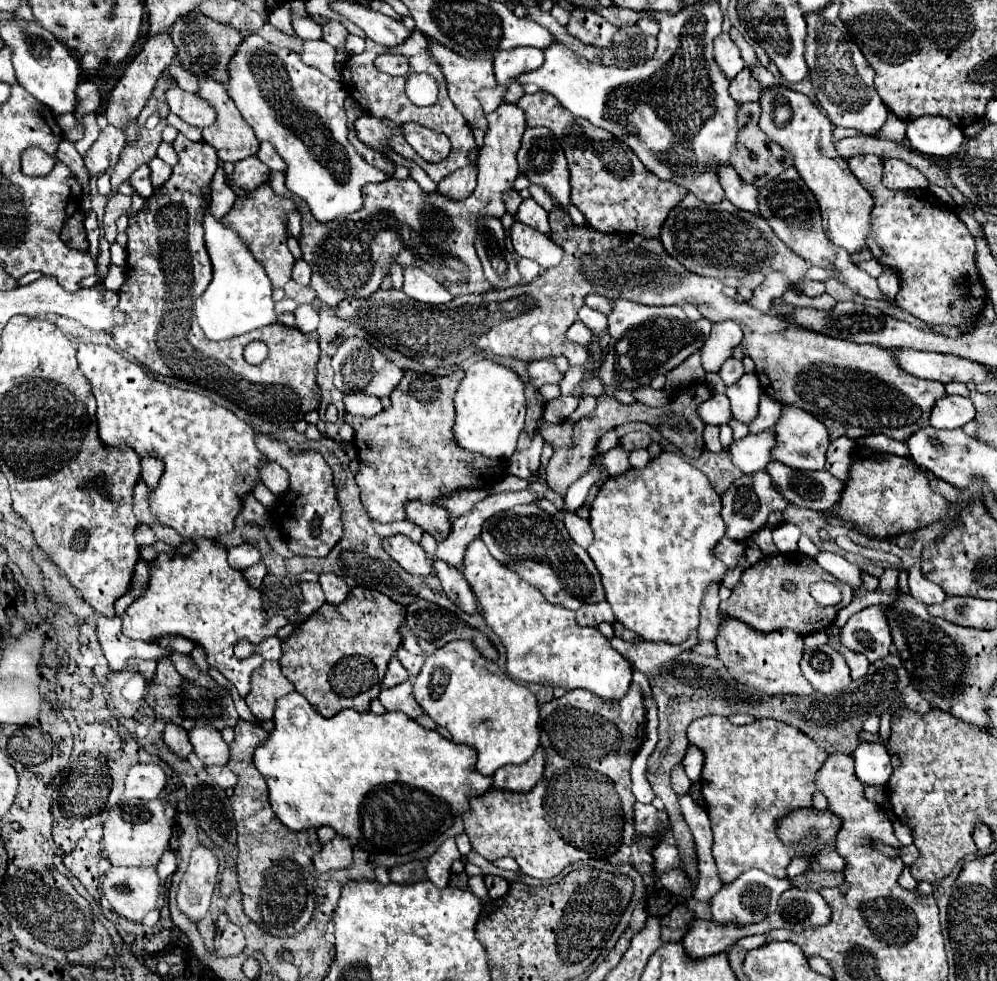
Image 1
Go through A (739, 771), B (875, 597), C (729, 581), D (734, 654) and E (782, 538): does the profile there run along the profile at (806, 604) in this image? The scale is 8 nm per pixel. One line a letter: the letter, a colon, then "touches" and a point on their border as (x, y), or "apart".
A: apart
B: touches (842, 608)
C: touches (739, 577)
D: touches (746, 624)
E: touches (786, 553)

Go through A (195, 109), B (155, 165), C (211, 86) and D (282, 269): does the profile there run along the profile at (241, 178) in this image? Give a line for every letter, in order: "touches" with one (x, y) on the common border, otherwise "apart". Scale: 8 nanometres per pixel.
A: apart
B: apart
C: touches (244, 158)
D: touches (258, 186)

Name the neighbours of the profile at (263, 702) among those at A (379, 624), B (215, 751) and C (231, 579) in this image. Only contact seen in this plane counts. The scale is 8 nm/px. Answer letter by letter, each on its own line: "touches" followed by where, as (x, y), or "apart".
A: touches (285, 676)
B: apart
C: touches (250, 678)

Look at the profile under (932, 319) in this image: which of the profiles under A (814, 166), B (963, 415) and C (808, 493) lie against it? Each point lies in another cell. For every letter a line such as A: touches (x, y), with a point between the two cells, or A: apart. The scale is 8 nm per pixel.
A: touches (867, 192)
B: apart
C: apart

